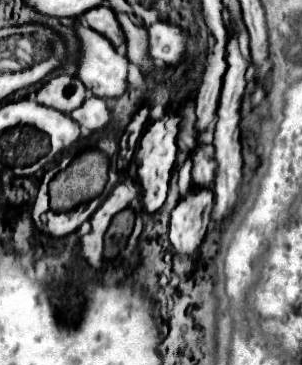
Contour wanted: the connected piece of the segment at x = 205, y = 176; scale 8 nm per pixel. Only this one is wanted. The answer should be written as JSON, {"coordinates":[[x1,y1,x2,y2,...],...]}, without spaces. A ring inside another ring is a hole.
{"coordinates":[[197,143,197,147,191,151,193,161,193,183,201,187,211,187,215,181,215,159,213,159,213,145]]}

